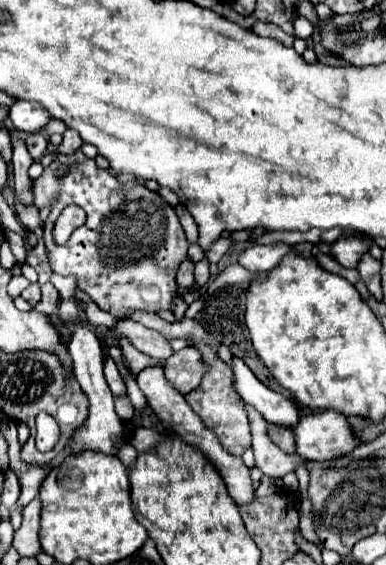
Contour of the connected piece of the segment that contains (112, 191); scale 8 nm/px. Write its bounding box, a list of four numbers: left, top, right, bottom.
[34,151,188,317]

